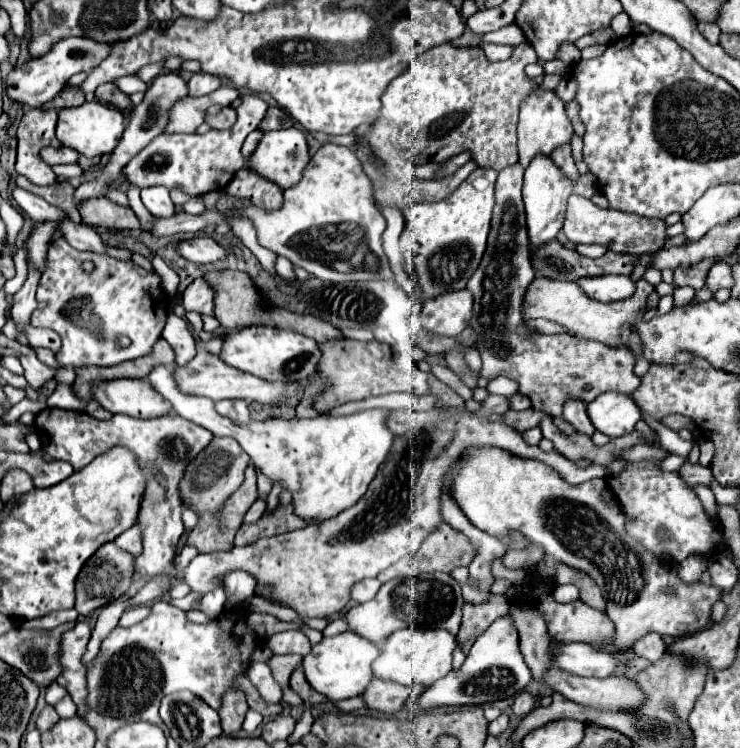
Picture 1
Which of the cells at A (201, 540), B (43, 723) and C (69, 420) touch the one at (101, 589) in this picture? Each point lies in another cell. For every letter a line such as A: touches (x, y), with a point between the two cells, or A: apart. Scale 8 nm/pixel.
A: apart
B: apart
C: touches (134, 564)

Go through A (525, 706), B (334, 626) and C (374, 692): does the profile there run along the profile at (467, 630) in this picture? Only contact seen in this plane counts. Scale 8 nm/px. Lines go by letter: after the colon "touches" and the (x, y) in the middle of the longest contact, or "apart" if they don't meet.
A: apart
B: apart
C: apart

